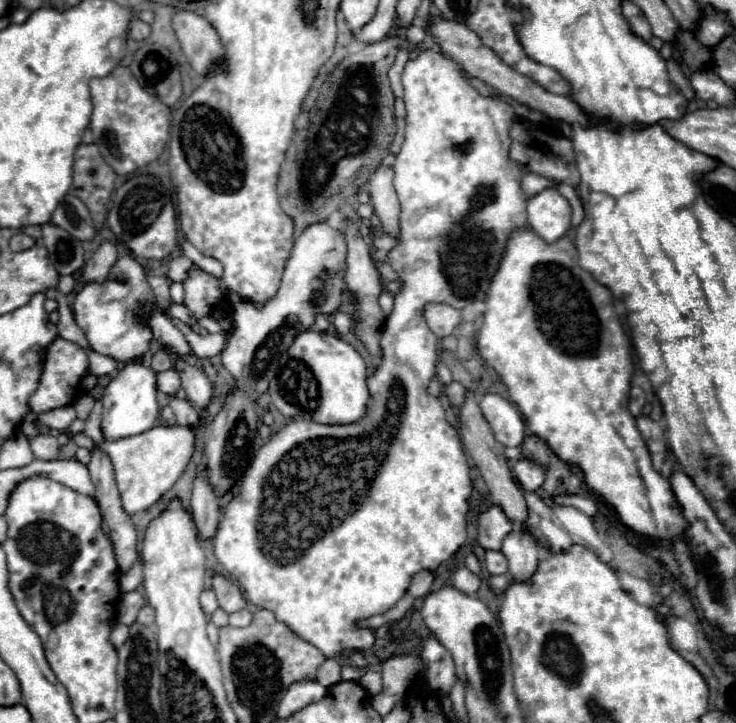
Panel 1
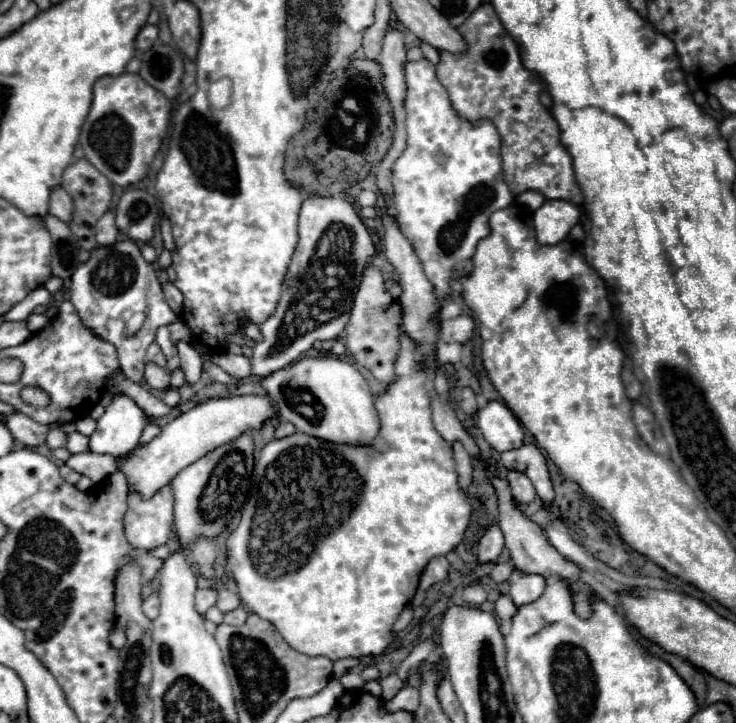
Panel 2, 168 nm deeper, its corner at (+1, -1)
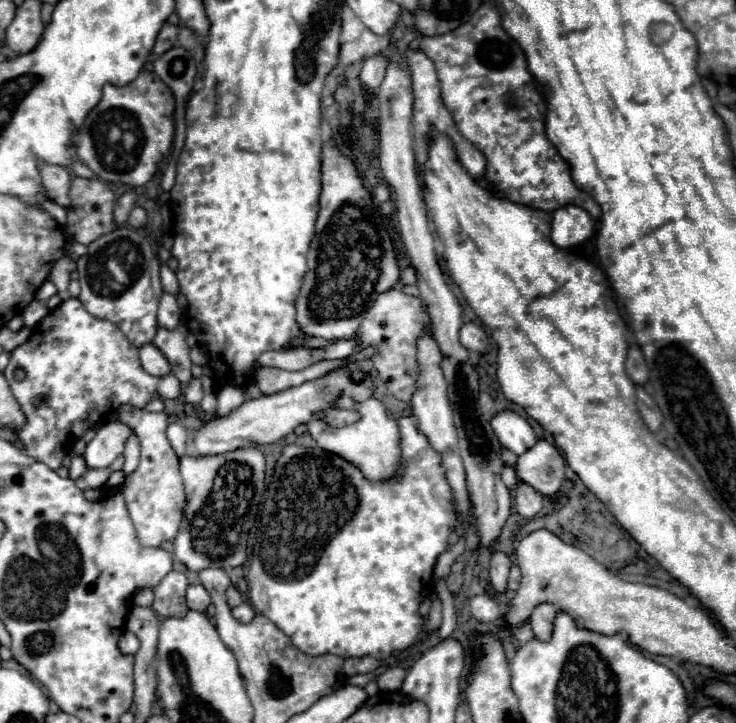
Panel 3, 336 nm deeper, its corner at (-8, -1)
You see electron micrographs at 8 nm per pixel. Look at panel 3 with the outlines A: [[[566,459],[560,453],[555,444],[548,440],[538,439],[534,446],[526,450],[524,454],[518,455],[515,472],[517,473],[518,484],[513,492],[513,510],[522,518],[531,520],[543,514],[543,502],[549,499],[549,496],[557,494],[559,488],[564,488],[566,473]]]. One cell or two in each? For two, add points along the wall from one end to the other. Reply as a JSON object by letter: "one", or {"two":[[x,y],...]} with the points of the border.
{"A":{"two":[[518,481],[527,483],[546,498]]}}

